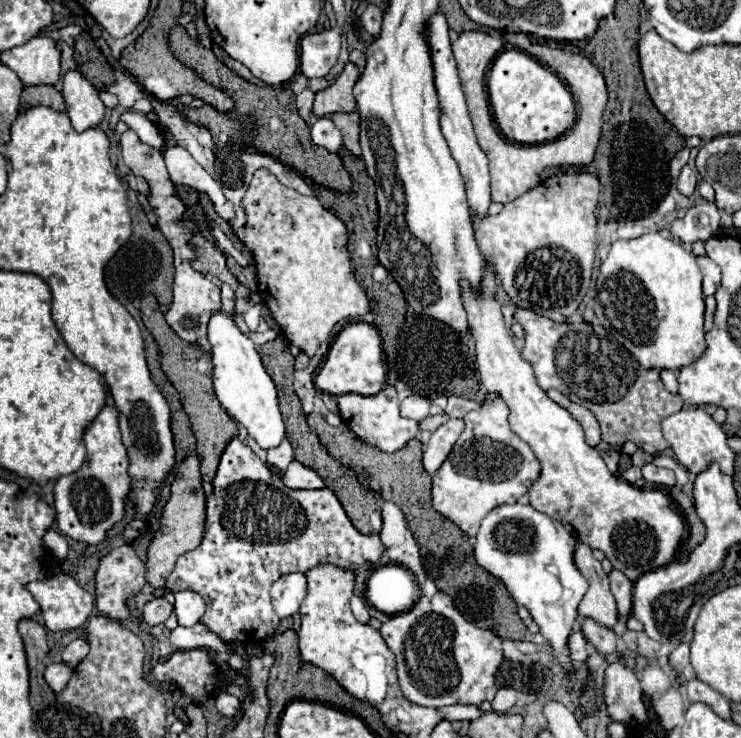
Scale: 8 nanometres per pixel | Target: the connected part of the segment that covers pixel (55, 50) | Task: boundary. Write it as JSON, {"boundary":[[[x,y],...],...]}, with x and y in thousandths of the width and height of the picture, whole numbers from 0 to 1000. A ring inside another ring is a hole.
{"boundary":[[[47,49],[31,62],[1,70],[1,84],[12,89],[34,117],[74,117],[80,108],[80,62],[63,49]]]}

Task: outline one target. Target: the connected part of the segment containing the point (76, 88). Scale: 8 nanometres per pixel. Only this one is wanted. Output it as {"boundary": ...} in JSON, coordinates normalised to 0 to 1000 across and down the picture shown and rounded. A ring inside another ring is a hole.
{"boundary":[[[96,95],[85,106],[85,133],[90,157],[104,179],[128,173],[142,160],[142,141],[136,138],[131,119],[112,106],[107,95]]]}

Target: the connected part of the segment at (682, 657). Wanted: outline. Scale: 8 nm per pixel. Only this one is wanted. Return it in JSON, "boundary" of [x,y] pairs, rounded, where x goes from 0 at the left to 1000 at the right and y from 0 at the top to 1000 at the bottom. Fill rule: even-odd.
{"boundary":[[[916,873],[908,883],[906,883],[906,889],[903,889],[903,897],[906,897],[906,902],[908,905],[914,905],[914,908],[922,908],[927,900],[930,900],[930,873]]]}

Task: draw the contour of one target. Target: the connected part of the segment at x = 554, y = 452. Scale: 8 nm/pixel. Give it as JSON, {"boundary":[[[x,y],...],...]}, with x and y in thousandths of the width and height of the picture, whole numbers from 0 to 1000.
{"boundary":[[[660,358],[657,363],[660,371],[652,374],[649,398],[638,396],[630,382],[622,382],[625,407],[636,453],[644,463],[641,474],[649,518],[687,550],[692,585],[717,604],[730,626],[730,645],[714,667],[717,686],[754,705],[781,734],[811,745],[827,770],[841,775],[849,786],[860,786],[903,764],[924,724],[922,699],[906,688],[903,672],[892,664],[868,664],[827,645],[806,607],[789,599],[784,575],[730,528],[717,493],[703,485],[690,453],[682,447],[676,412],[668,398],[665,363]]]}

